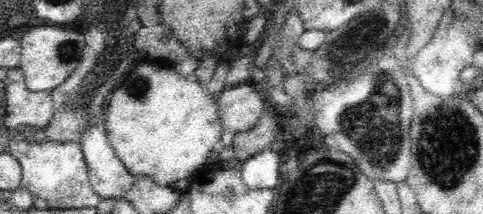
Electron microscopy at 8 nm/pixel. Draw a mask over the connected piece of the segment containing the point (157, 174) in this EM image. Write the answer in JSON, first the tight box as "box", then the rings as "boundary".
{"box":[104,63,223,186],"boundary":[[[141,63],[130,72],[124,83],[110,95],[104,114],[110,146],[128,172],[138,179],[148,176],[162,186],[195,176],[206,163],[210,151],[218,148],[223,130],[218,118],[218,104],[207,87],[193,76],[180,76],[174,68],[156,63]]]}

